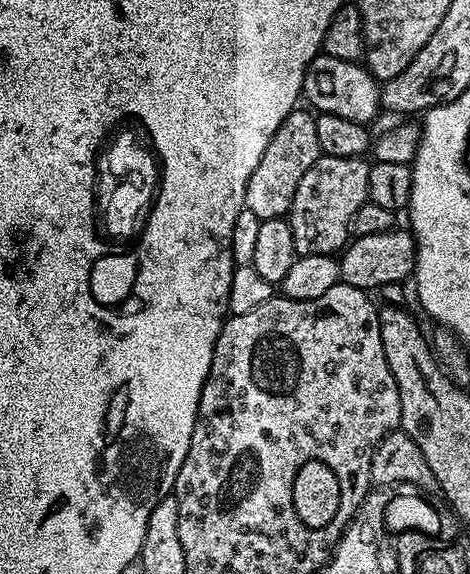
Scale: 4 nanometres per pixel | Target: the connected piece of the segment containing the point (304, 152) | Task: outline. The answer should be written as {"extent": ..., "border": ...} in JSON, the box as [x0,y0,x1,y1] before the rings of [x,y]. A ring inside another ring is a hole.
{"extent":[244,110,322,220],"border":[[[293,110],[288,117],[278,126],[274,138],[266,146],[262,154],[262,162],[254,166],[254,174],[250,174],[246,186],[244,207],[254,210],[261,220],[279,220],[287,217],[294,202],[294,190],[298,190],[298,182],[310,166],[319,160],[322,153],[318,146],[318,133],[314,131],[316,116],[311,111],[300,112]]]}

